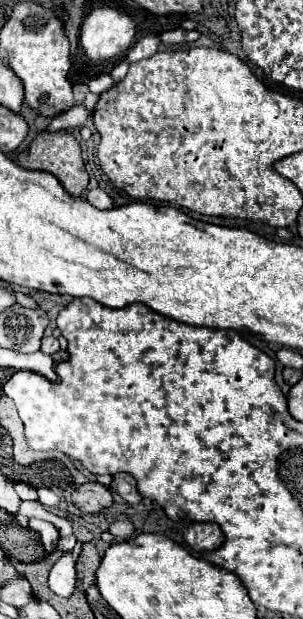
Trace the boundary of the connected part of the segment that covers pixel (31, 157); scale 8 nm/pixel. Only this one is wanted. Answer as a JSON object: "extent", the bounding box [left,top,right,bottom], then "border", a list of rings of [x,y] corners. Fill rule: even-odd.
{"extent":[17,132,89,196],"border":[[[39,132],[35,136],[35,140],[29,144],[29,148],[17,156],[17,164],[27,170],[51,172],[53,176],[57,176],[57,180],[63,184],[63,188],[73,196],[81,196],[89,184],[89,176],[85,172],[83,158],[81,158],[81,146],[75,140],[75,136],[69,132],[55,132],[55,134]]]}

